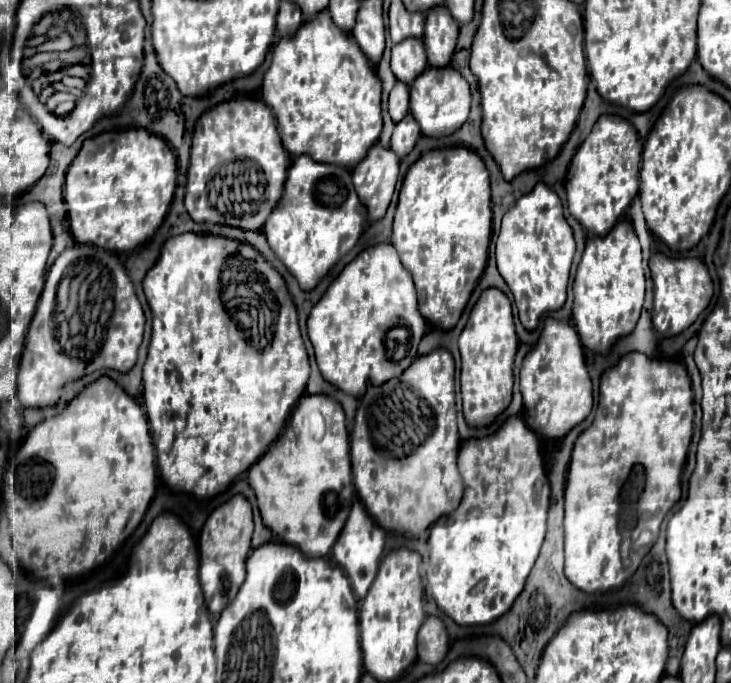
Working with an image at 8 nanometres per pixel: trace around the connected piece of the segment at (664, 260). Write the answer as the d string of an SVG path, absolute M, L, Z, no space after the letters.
M654 253L650 259L650 271L654 281L654 309L652 309L654 329L662 337L680 335L710 305L712 279L708 275L708 269L700 259L670 259L662 253Z

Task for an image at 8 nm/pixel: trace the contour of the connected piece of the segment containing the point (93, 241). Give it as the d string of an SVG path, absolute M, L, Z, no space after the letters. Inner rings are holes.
M128 129L128 131L112 131L112 133L100 133L98 137L94 139L86 139L84 145L82 145L82 151L78 153L78 157L74 159L74 163L70 165L70 171L66 175L66 185L64 185L64 199L66 205L68 205L68 221L70 221L70 233L72 237L76 239L76 243L90 243L90 245L96 245L96 247L102 247L106 251L114 251L114 253L130 253L134 251L136 247L140 247L146 239L150 239L156 229L162 225L166 213L168 213L168 207L170 207L170 201L174 197L174 189L176 189L176 157L174 153L170 151L168 143L156 135L150 135L148 131L142 131L142 129Z

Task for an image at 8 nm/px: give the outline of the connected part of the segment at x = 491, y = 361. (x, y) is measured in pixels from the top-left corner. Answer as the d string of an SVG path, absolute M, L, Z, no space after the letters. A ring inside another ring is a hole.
M486 289L480 295L478 303L470 313L466 329L458 339L458 347L462 357L460 385L464 401L464 419L470 427L488 427L512 401L512 365L518 349L512 305L500 289Z

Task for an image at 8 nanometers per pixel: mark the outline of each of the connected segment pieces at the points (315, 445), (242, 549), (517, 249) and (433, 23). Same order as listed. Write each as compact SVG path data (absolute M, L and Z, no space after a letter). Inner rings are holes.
M304 395L286 431L268 453L250 467L248 483L254 489L264 525L282 537L282 543L298 547L306 557L326 557L356 497L342 405L326 395Z
M234 495L230 501L220 505L206 519L198 551L200 551L200 587L204 593L204 603L212 617L218 617L236 597L240 585L246 577L246 559L250 555L250 539L252 539L254 523L252 523L252 507L244 495Z
M538 183L532 193L520 197L504 215L496 241L498 271L514 295L518 317L524 329L534 331L548 311L558 311L566 303L574 249L576 245L572 229L562 215L562 203L558 195L544 183Z
M446 7L430 9L424 27L424 45L430 67L448 67L458 39L458 23Z

